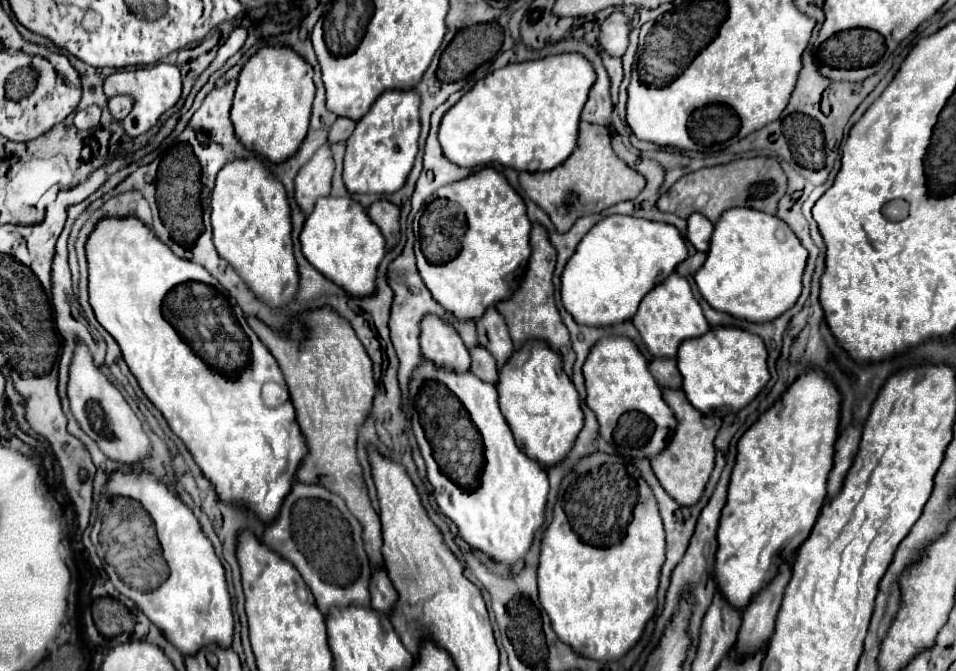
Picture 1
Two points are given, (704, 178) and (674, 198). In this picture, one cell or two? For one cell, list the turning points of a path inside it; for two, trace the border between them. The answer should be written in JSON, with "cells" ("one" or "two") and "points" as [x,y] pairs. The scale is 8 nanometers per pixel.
{"cells":"one","points":[[688,189]]}

